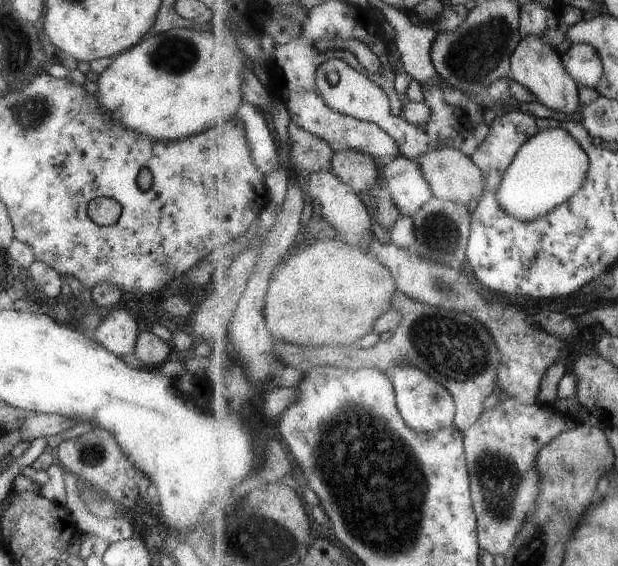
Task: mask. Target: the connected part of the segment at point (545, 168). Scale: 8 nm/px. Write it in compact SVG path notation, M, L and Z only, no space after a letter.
M546 128L522 144L496 195L511 217L532 221L565 204L585 184L589 167L588 153L569 132Z

